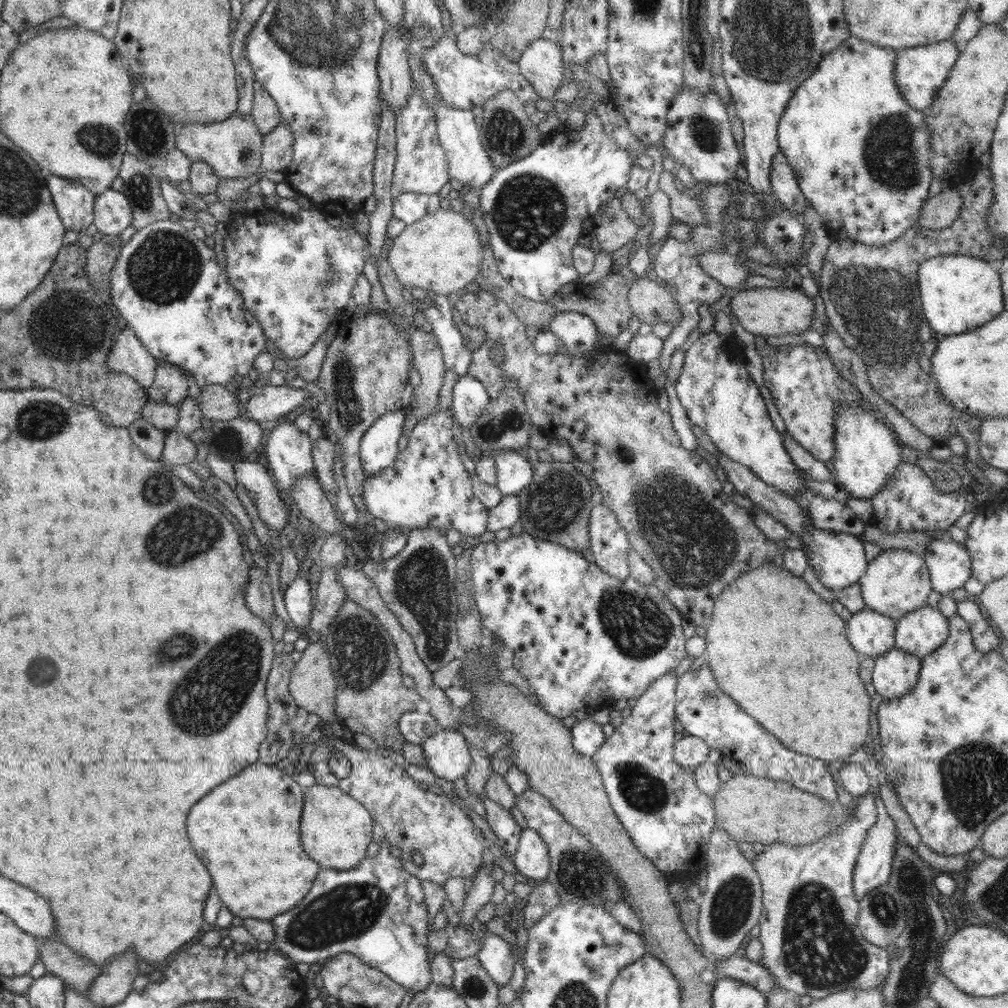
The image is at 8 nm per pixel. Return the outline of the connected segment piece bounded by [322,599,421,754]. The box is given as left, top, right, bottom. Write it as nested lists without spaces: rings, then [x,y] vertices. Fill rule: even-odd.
[[[346,599],[334,617],[332,624],[327,626],[323,633],[322,643],[330,660],[332,676],[334,676],[337,684],[334,704],[337,722],[347,726],[355,734],[366,734],[374,742],[384,746],[386,750],[401,754],[402,745],[406,742],[399,731],[400,717],[406,712],[417,711],[417,704],[421,697],[415,688],[406,687],[402,683],[402,676],[404,675],[400,670],[400,658],[396,654],[396,648],[388,631],[380,624],[375,614],[362,608],[353,600]]]

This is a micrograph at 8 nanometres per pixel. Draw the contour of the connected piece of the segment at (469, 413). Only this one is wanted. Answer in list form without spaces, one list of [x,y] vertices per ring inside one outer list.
[[[466,374],[459,377],[453,388],[453,415],[463,427],[470,428],[490,402],[486,387],[474,377]]]

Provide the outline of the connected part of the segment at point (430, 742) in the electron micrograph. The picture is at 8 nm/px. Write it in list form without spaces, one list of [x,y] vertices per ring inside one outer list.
[[[440,729],[421,745],[428,769],[438,778],[454,782],[468,773],[471,750],[461,731]]]

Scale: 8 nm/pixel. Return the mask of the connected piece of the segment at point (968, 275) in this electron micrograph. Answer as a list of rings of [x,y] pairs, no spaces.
[[[938,255],[925,260],[917,270],[921,311],[937,334],[958,335],[991,321],[1004,311],[999,272],[973,256]]]

